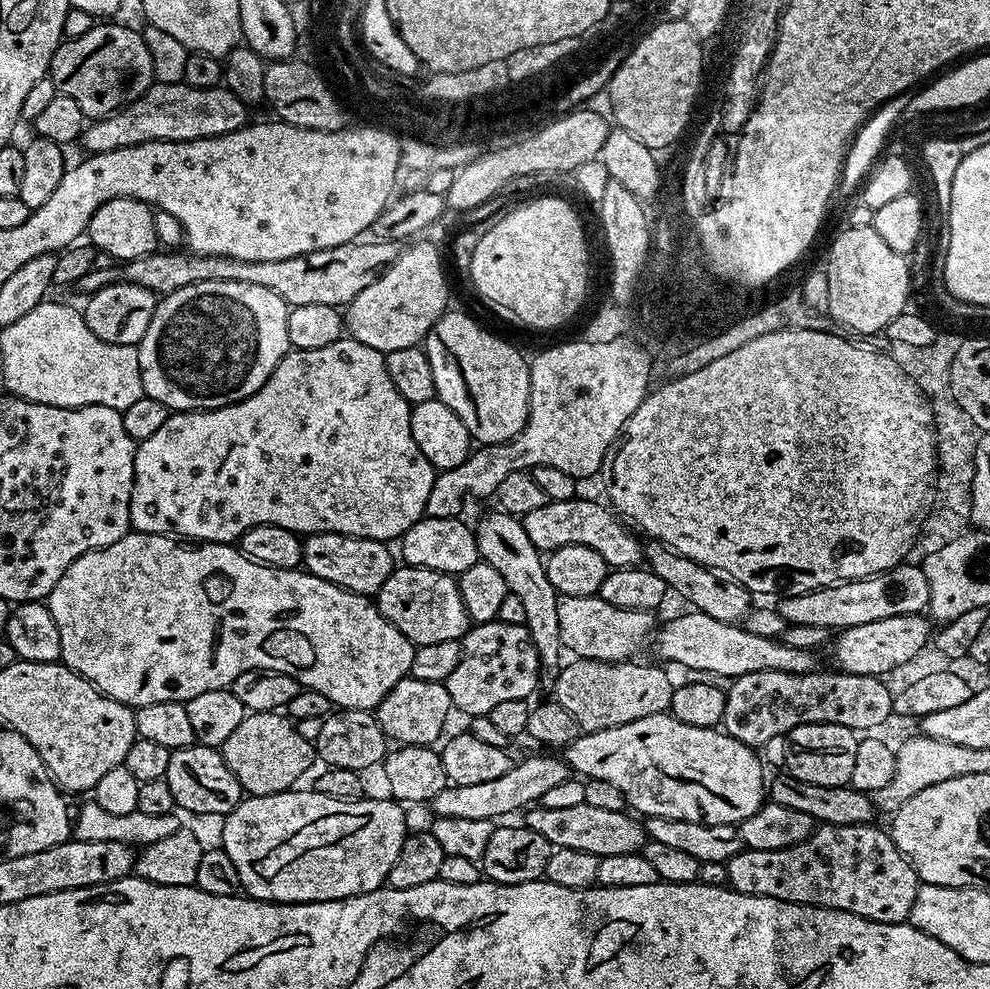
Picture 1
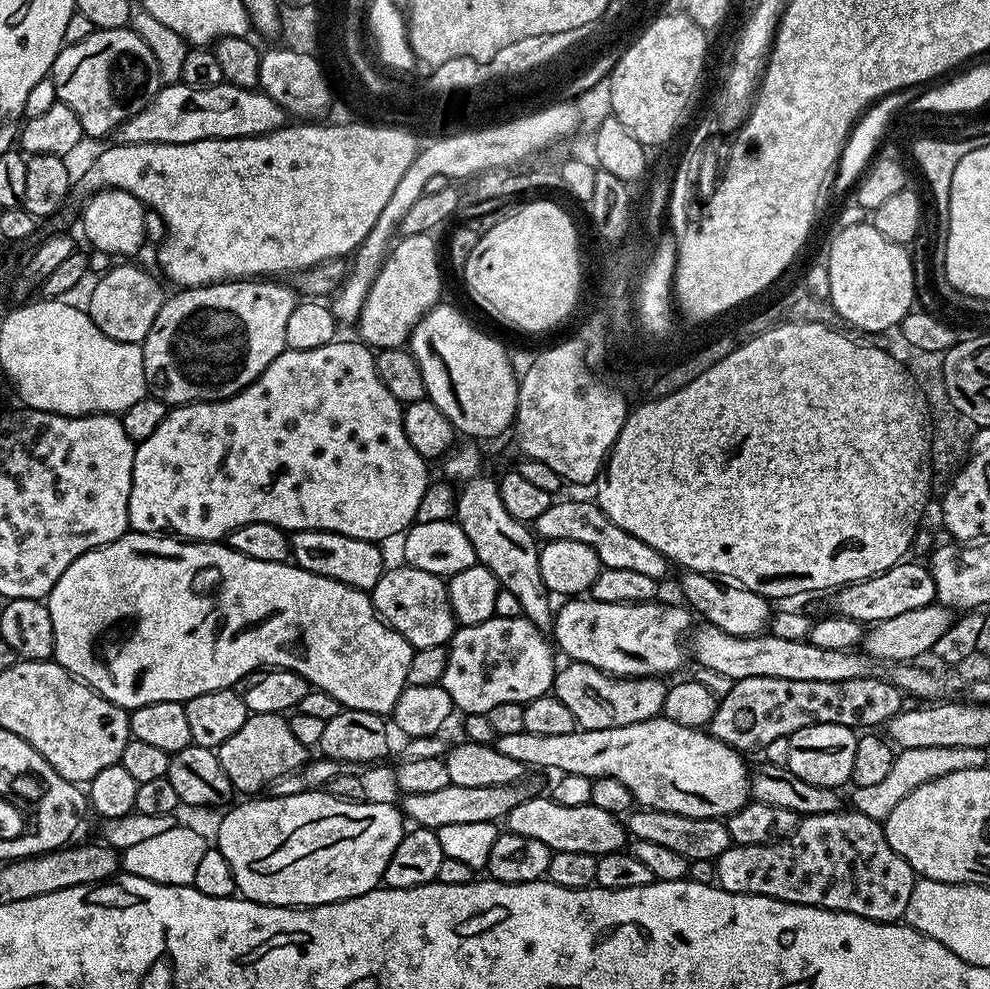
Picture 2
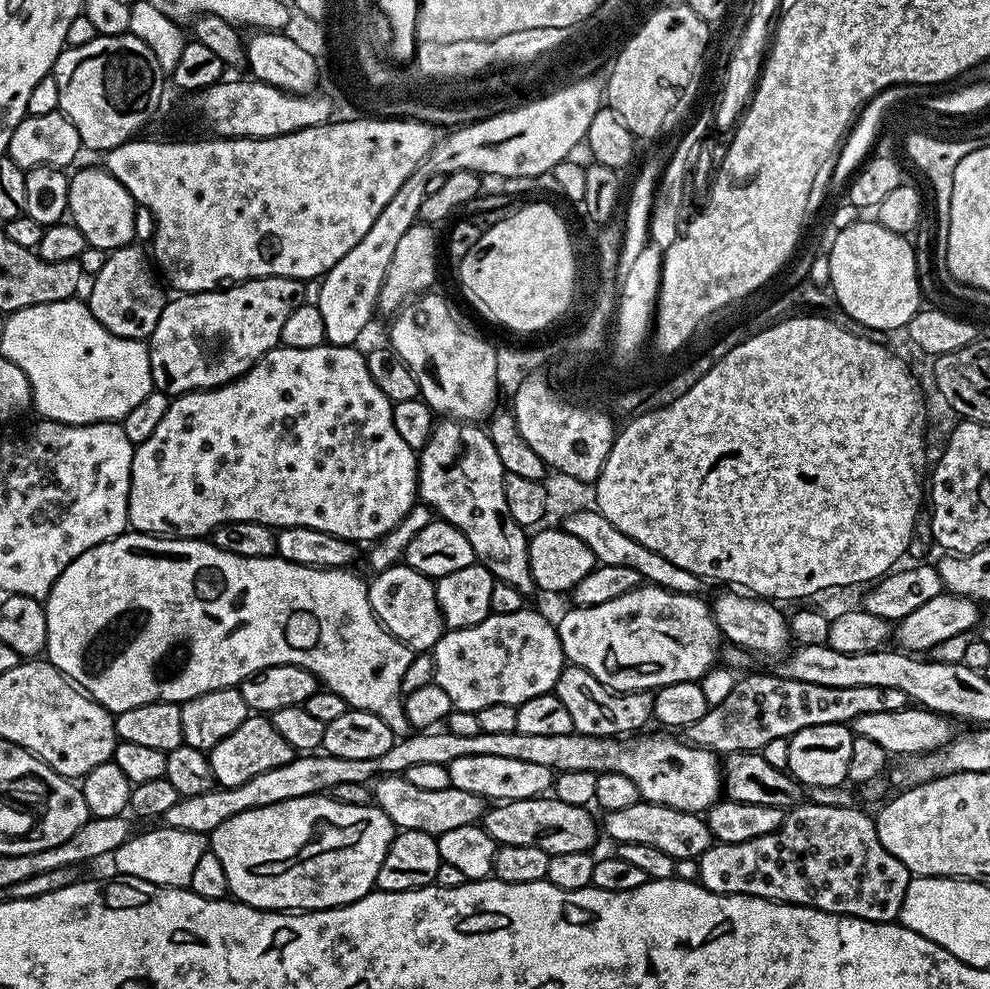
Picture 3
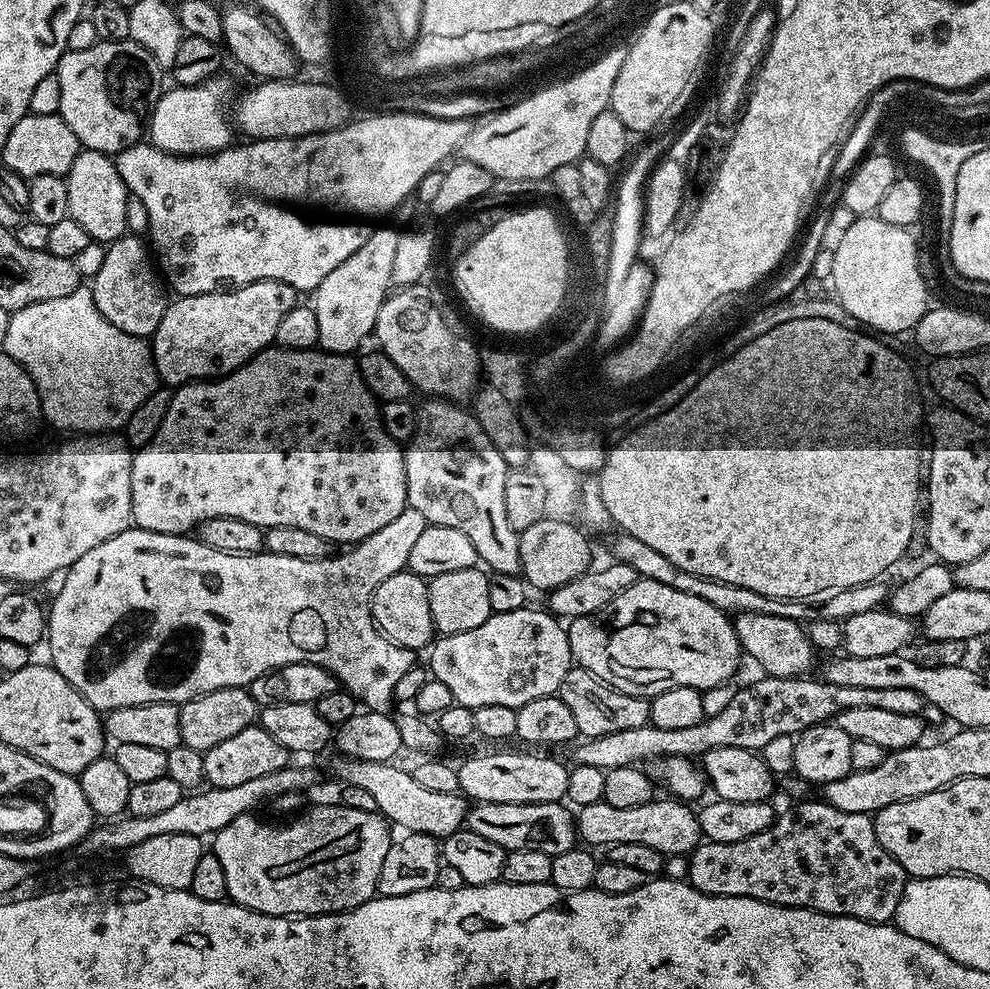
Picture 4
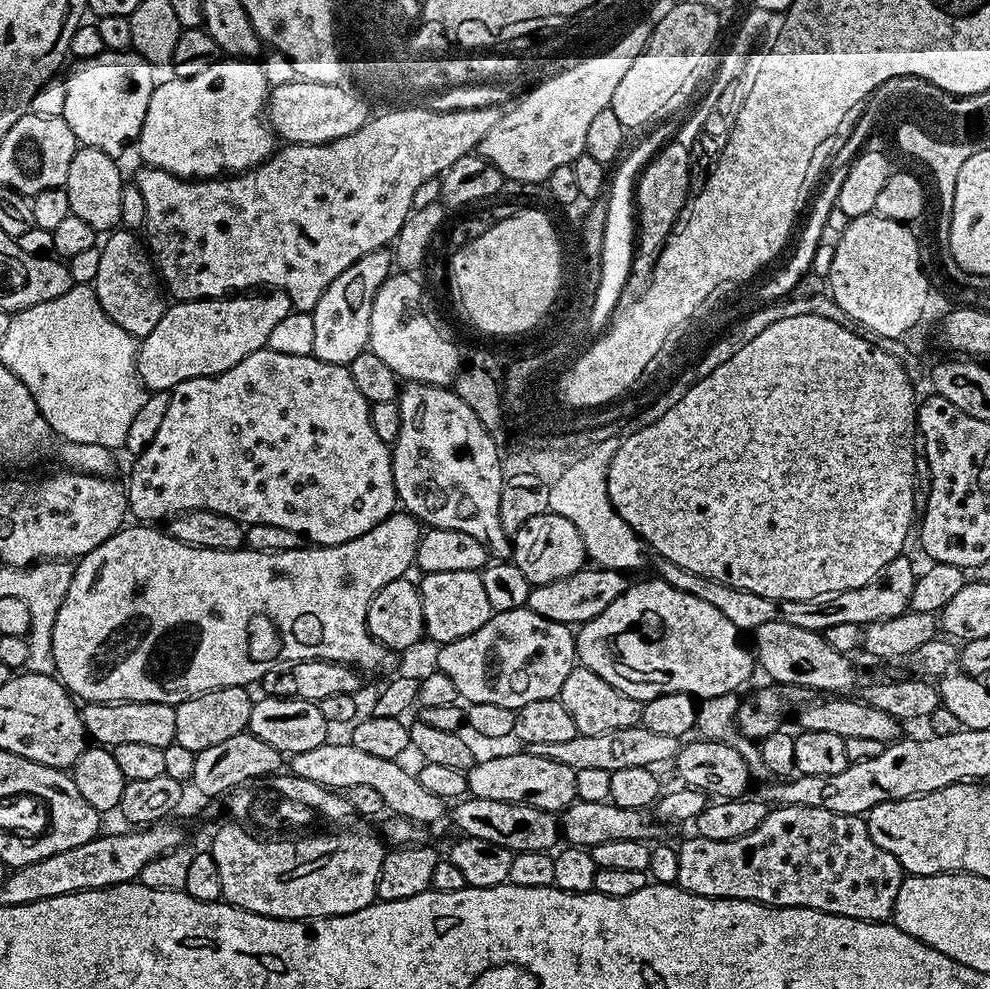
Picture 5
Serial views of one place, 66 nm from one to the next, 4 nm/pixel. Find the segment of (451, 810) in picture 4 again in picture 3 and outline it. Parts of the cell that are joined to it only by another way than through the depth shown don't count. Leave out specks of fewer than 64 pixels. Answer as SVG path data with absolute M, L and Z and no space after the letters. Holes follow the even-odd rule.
M403 774L379 777L374 784L374 803L391 818L397 829L422 830L434 837L458 826L480 824L486 811L486 802L478 794L451 786L446 790L422 790L412 785Z

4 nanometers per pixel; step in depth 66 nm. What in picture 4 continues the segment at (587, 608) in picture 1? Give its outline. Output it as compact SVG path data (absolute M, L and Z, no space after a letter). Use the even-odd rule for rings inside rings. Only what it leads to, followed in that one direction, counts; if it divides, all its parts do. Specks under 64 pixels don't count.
M638 578L630 590L622 590L602 610L571 621L567 630L573 661L604 684L631 696L651 698L662 694L662 690L674 690L674 686L716 688L735 674L742 661L740 639L729 613L710 606L710 602L702 602L702 598L694 598L694 594L682 594L674 586L662 586L662 582L643 578Z

